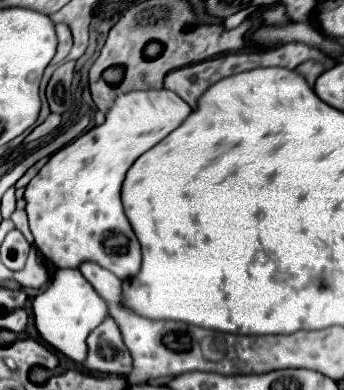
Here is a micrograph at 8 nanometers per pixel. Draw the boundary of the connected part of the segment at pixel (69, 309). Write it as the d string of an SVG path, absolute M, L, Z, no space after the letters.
M56 270L46 292L32 298L34 324L40 338L74 362L86 358L86 336L108 316L106 302L94 292L80 270Z

